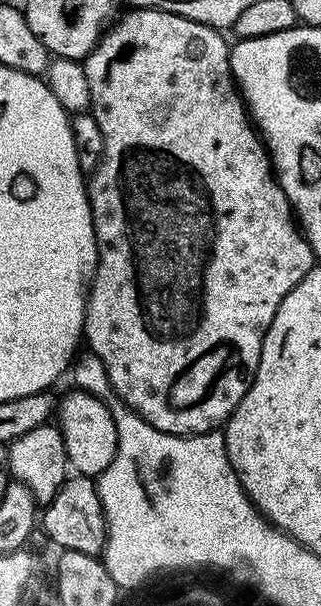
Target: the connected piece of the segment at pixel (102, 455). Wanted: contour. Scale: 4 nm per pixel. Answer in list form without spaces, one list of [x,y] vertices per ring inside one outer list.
[[[70,390],[66,397],[56,404],[56,424],[62,429],[66,458],[75,473],[97,478],[114,460],[118,449],[118,431],[114,414],[106,402],[87,392]]]

